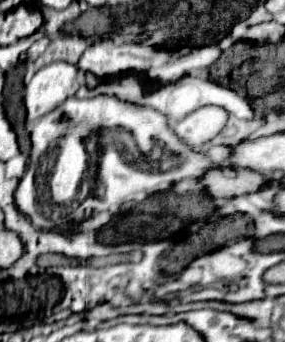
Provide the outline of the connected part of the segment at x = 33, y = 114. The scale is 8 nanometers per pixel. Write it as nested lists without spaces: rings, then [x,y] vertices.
[[[57,61],[35,73],[35,77],[25,87],[25,107],[27,125],[61,105],[65,99],[73,97],[79,89],[79,67],[73,63]]]

